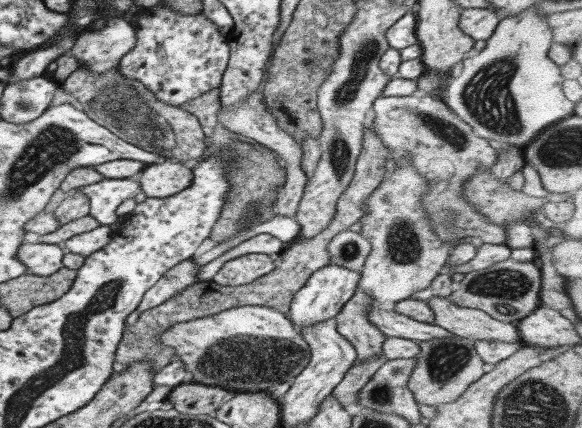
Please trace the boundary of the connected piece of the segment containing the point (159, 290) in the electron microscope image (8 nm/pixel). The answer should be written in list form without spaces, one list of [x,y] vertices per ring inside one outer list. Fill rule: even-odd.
[[[190,257],[186,259],[172,267],[168,273],[163,274],[163,277],[160,277],[159,281],[144,293],[143,299],[136,307],[136,310],[144,312],[157,307],[185,288],[192,286],[194,283],[201,282],[198,279],[201,266],[193,264],[193,259],[195,258]]]

